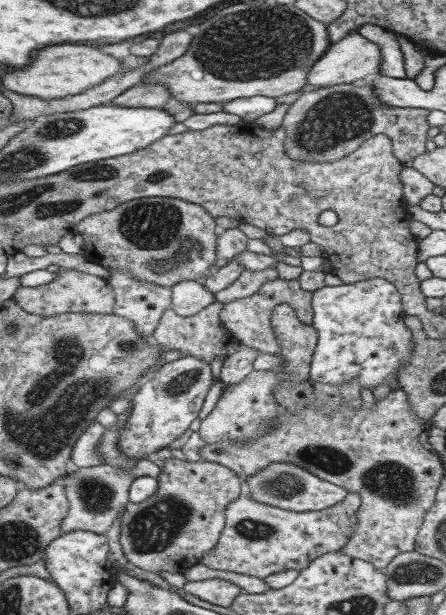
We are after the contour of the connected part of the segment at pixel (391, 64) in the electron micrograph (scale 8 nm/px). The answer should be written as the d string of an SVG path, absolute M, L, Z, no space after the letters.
M366 24L356 30L363 38L379 46L381 53L380 74L389 78L406 77L401 51L395 35L384 28Z

